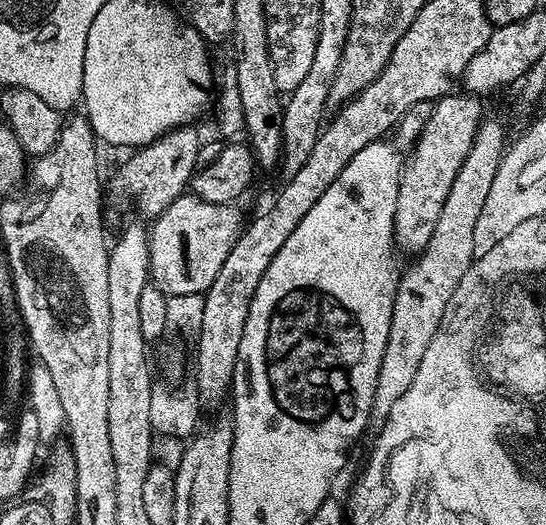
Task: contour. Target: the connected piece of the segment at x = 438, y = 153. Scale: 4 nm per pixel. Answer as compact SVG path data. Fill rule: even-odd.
M453 91L435 102L430 123L420 132L420 138L411 146L404 168L400 170L398 187L398 207L394 211L394 231L396 244L411 255L419 255L430 243L438 215L442 212L442 203L450 195L450 186L458 175L458 167L466 163L474 135L482 120L479 96L467 91ZM460 92L460 93L459 93Z

